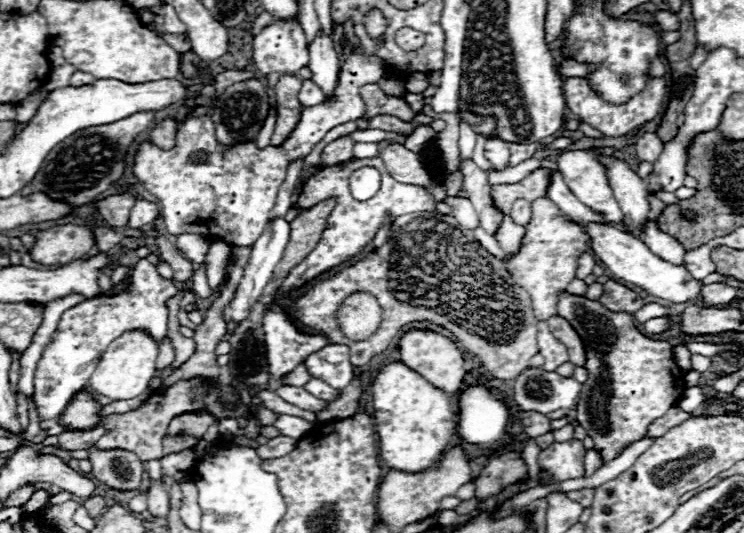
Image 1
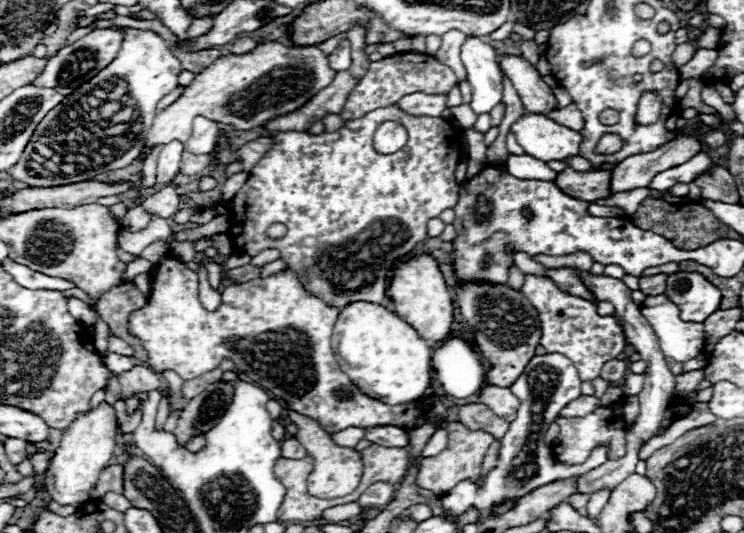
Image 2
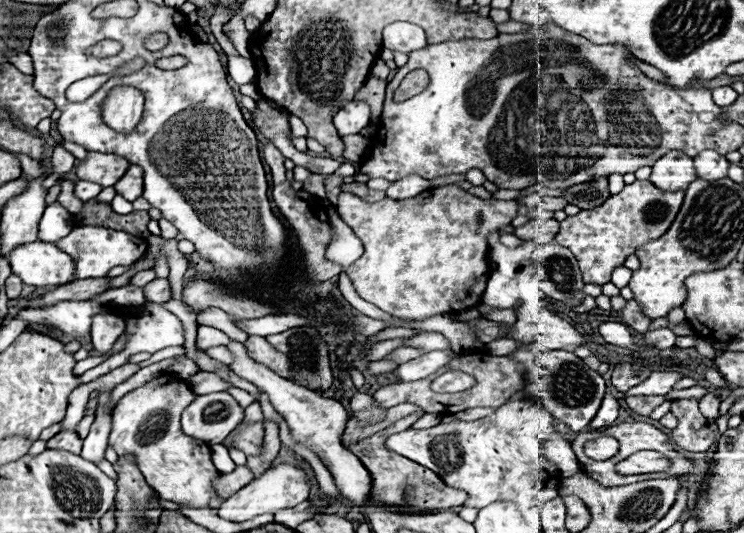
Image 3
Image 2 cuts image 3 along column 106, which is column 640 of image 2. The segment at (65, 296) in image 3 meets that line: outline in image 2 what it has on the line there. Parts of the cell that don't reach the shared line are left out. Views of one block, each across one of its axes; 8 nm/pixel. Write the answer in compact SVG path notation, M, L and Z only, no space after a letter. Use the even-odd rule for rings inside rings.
M654 274L654 276L642 276L640 278L640 290L646 296L656 296L666 290L666 274Z

